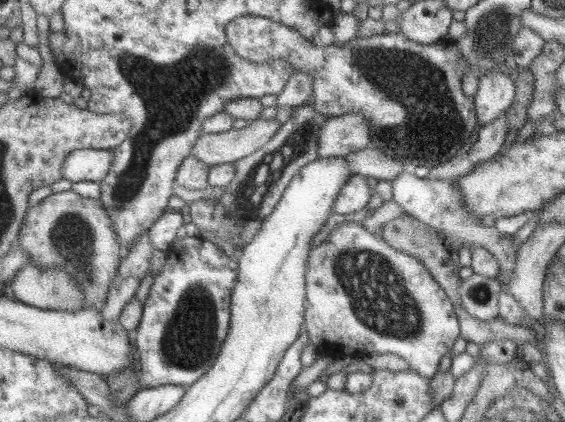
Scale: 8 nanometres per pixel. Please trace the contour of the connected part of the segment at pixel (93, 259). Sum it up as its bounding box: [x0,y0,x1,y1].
[18,190,123,312]

